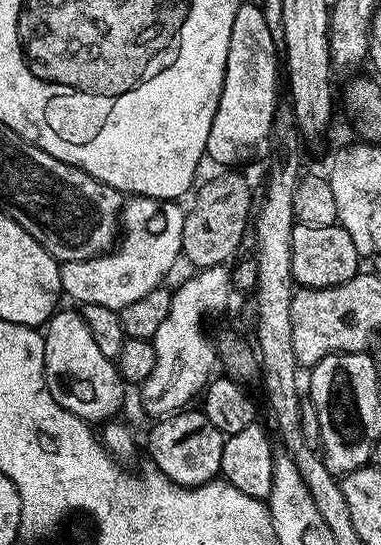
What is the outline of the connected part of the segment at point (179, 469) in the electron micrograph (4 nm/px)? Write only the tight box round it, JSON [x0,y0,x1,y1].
[147,407,225,485]

